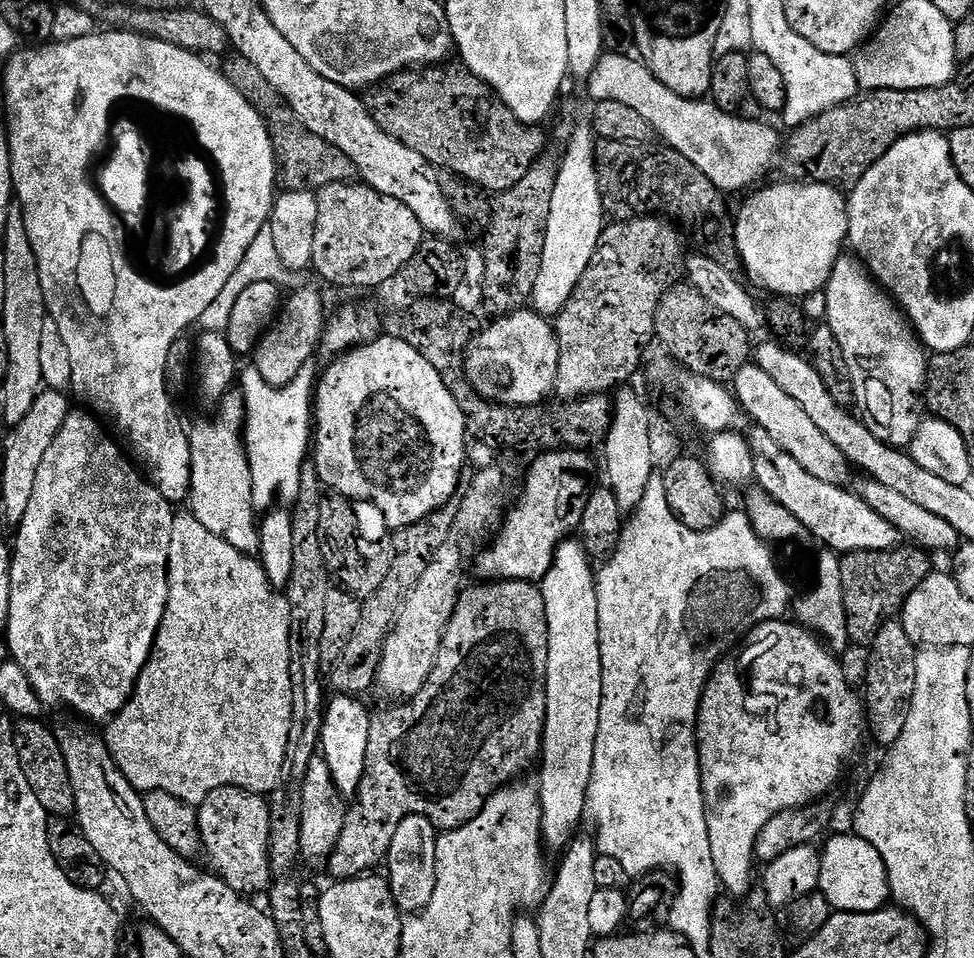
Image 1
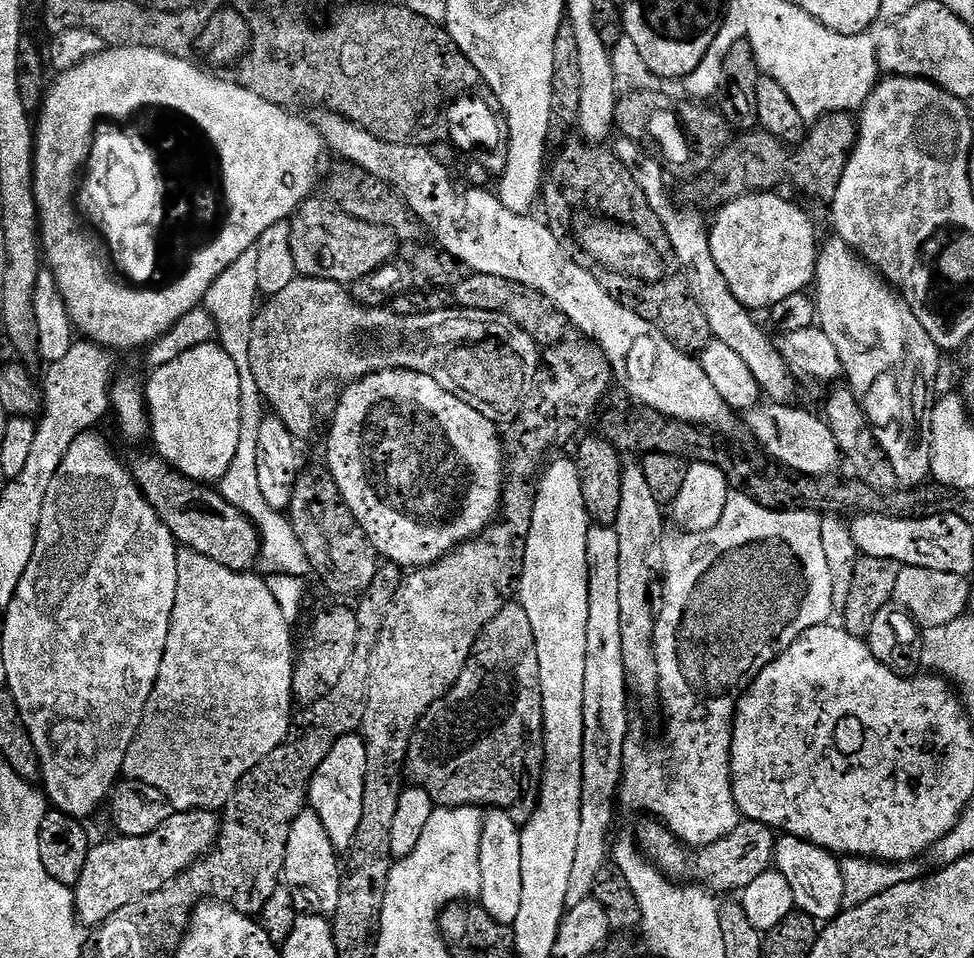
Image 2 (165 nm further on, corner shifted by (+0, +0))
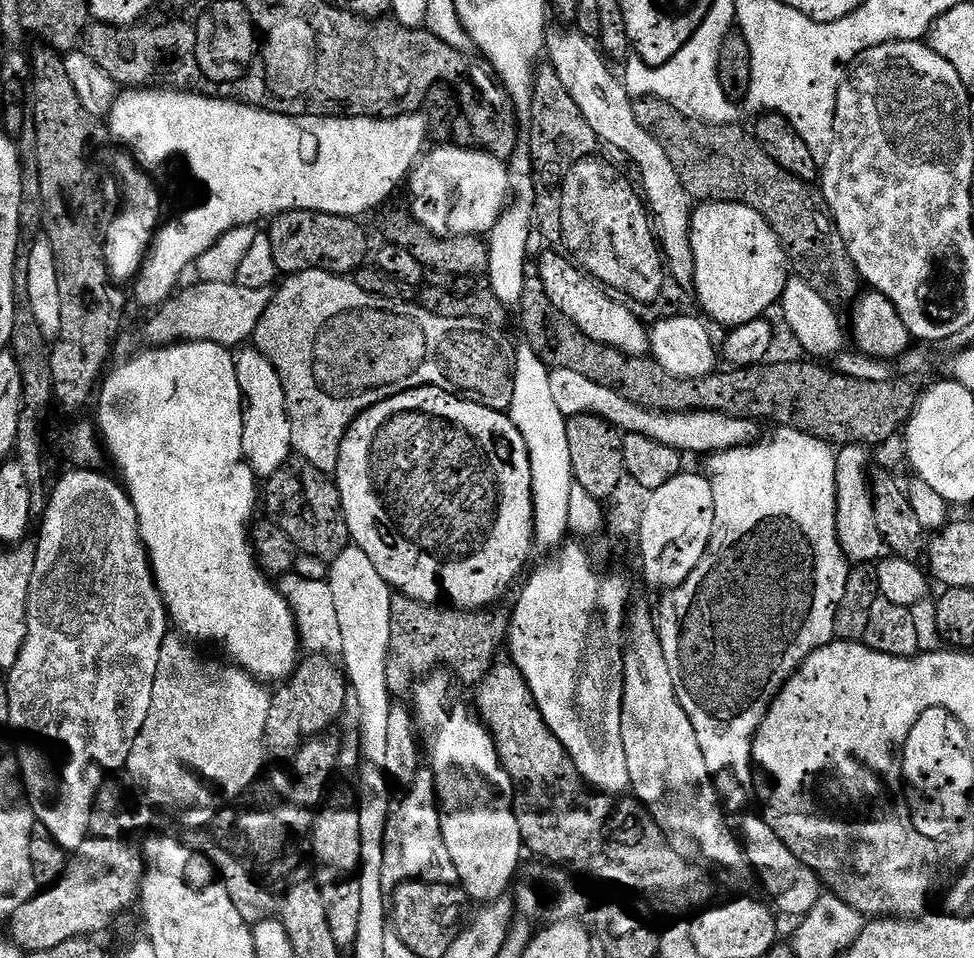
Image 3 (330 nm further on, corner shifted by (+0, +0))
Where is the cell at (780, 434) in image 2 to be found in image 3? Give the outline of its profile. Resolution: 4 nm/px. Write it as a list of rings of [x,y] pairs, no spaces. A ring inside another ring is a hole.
[[[579,367],[574,370],[554,368],[550,371],[550,390],[558,410],[565,418],[569,416],[598,416],[619,428],[621,433],[634,432],[656,442],[676,449],[681,454],[687,452],[720,452],[727,454],[731,448],[738,448],[755,441],[757,421],[743,420],[740,416],[727,416],[724,412],[655,412],[643,408],[630,398],[624,398],[618,390],[610,386],[598,386]]]

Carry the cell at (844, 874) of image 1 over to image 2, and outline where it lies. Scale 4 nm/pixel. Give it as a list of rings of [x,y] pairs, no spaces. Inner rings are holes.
[[[784,834],[776,842],[774,868],[782,874],[782,878],[786,878],[786,882],[790,882],[799,911],[813,916],[818,922],[827,922],[840,915],[844,908],[844,883],[840,860],[832,853],[808,840]]]

